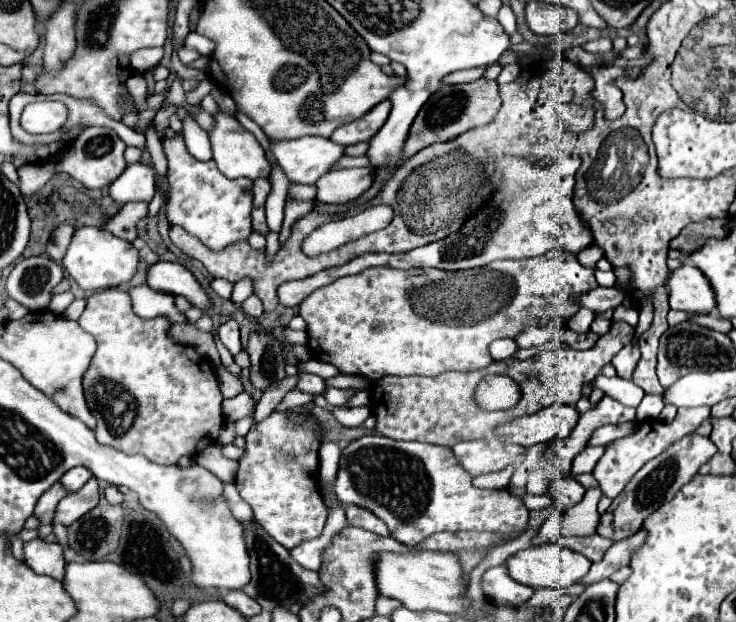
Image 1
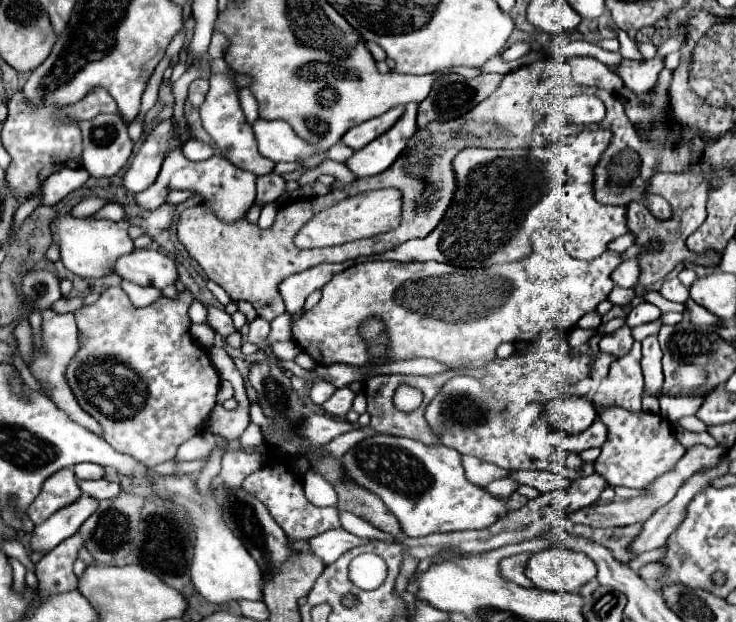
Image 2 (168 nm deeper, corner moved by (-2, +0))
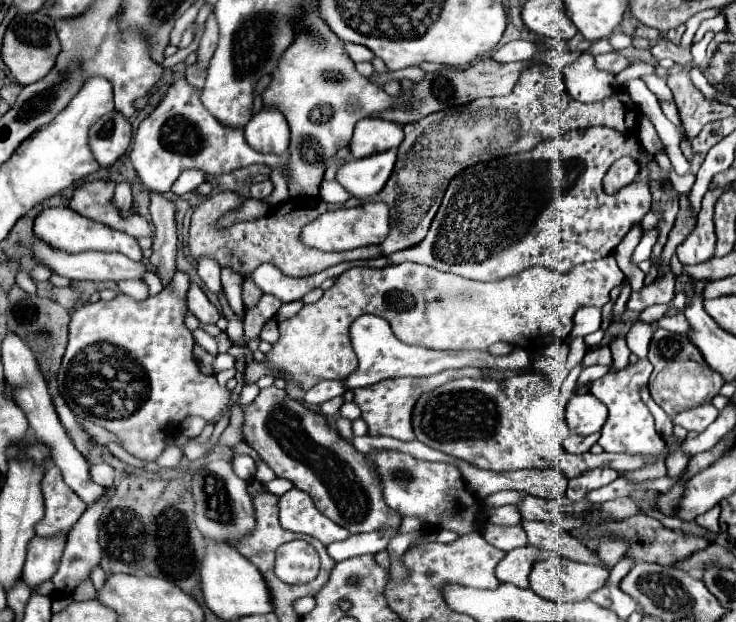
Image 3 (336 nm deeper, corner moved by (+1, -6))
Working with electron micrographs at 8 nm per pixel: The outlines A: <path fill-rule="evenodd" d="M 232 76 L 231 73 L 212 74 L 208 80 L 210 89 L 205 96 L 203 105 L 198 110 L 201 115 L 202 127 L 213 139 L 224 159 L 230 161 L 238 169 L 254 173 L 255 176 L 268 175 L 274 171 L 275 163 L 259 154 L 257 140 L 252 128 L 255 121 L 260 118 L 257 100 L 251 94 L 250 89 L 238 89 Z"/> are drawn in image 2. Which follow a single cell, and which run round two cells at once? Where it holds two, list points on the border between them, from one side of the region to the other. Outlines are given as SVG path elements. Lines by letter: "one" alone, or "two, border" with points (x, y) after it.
A: two, border (238, 89), (237, 98), (240, 109), (244, 118), (252, 125)

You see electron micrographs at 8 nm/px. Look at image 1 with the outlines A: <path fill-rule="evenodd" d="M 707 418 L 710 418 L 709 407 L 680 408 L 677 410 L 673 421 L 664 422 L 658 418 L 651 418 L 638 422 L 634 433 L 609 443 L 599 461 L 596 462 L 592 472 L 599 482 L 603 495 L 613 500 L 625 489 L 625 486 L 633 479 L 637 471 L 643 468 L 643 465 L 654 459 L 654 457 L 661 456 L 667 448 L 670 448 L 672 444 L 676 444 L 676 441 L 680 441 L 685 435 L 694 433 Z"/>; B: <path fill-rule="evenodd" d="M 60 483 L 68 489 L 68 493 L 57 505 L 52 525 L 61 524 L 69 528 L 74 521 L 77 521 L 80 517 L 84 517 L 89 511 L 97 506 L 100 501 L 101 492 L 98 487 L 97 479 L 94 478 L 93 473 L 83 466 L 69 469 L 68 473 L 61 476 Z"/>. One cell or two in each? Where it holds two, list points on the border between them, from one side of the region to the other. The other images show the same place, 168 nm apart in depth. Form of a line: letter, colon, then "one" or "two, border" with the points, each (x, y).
A: one
B: two, border (93, 478), (77, 490), (68, 492)

